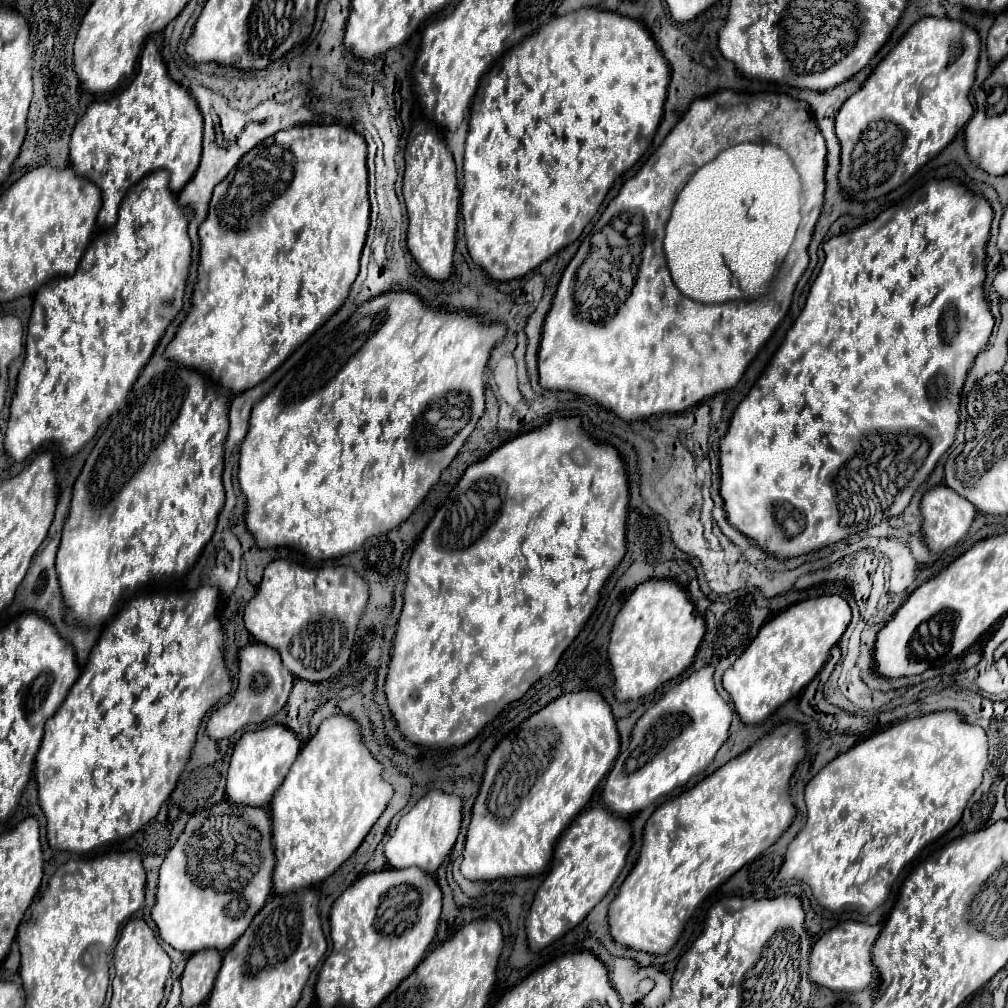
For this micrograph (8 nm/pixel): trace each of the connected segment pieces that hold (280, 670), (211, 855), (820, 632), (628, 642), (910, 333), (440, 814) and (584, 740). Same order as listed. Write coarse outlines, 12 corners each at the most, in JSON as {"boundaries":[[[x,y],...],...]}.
{"boundaries":[[[238,650],[238,686],[206,734],[224,740],[282,710],[294,676],[278,650]],[[264,808],[194,814],[152,920],[186,954],[226,952],[272,892]],[[836,594],[770,618],[722,678],[762,724],[842,638]],[[672,580],[638,584],[608,644],[614,694],[682,674],[706,624]],[[932,180],[824,244],[720,440],[780,560],[902,514],[994,318]],[[432,790],[384,846],[388,866],[434,874],[462,824],[462,798]],[[598,690],[488,756],[462,874],[544,874],[620,752]]]}

